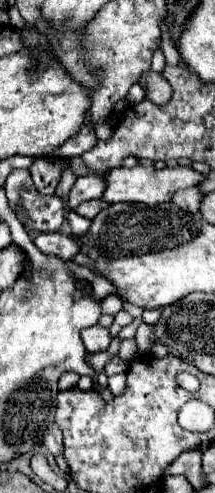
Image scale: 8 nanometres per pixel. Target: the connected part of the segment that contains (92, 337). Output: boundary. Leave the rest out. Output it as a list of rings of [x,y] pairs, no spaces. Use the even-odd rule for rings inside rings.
[[[91,326],[91,328],[85,328],[81,332],[81,340],[87,348],[87,352],[103,352],[107,350],[111,338],[109,338],[109,330],[107,328],[101,328],[101,326]]]

